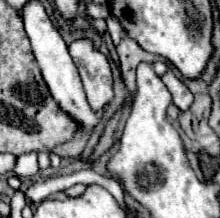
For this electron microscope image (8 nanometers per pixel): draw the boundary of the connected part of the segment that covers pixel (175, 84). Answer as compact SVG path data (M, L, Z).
M168 69L168 71L162 75L162 81L164 81L164 85L168 87L168 91L172 93L174 105L176 105L180 111L186 111L186 109L192 105L192 99L194 99L194 95L192 95L192 91L186 87L186 83L180 81L180 79L174 75L172 69Z

